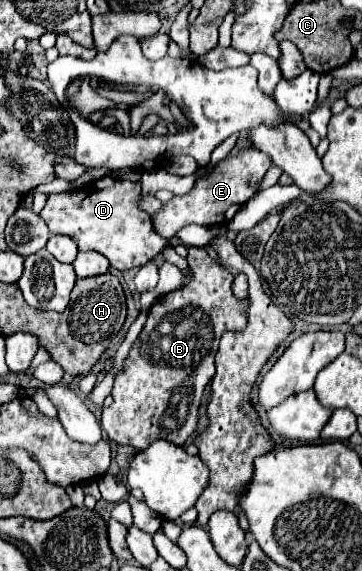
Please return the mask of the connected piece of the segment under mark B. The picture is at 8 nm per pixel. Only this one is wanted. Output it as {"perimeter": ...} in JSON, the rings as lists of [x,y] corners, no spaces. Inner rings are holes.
{"perimeter":[[[189,246],[187,252],[193,280],[185,288],[161,296],[151,306],[139,340],[135,340],[125,360],[125,368],[115,378],[115,386],[111,392],[113,404],[109,408],[103,408],[103,430],[107,432],[109,440],[117,444],[129,444],[135,450],[145,450],[157,438],[167,438],[183,446],[185,440],[195,434],[203,390],[215,374],[215,352],[219,346],[219,338],[227,330],[239,332],[243,330],[243,326],[247,326],[247,306],[251,306],[251,302],[249,298],[239,300],[233,294],[233,274],[227,272],[217,260],[213,260],[205,248]]]}

